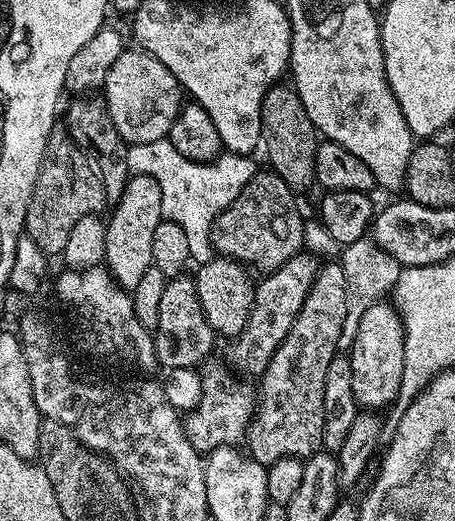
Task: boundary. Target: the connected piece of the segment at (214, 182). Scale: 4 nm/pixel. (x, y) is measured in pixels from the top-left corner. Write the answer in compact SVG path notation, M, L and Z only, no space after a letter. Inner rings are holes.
M171 140L132 144L127 154L132 175L152 176L161 188L164 219L177 222L185 230L191 260L202 265L214 258L211 230L215 220L237 198L238 194L255 177L258 165L252 157L220 153L214 161L198 163L178 153Z

